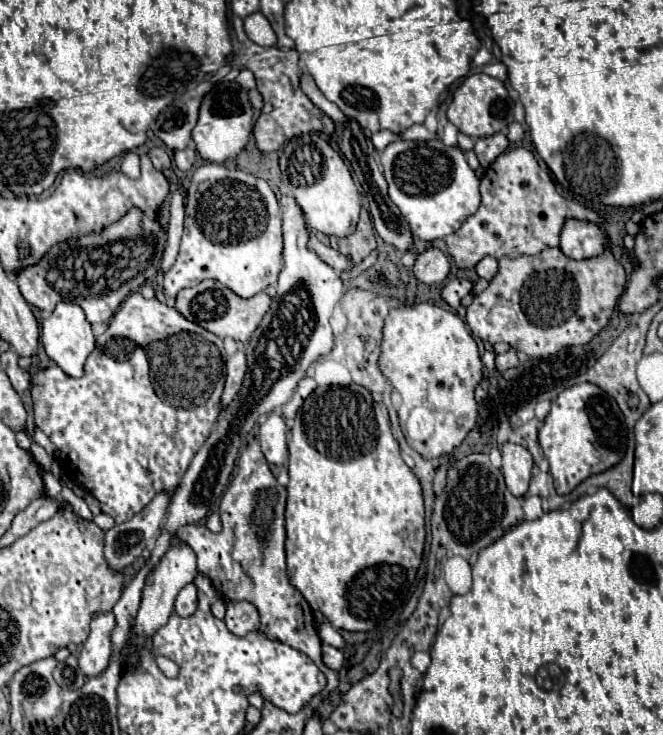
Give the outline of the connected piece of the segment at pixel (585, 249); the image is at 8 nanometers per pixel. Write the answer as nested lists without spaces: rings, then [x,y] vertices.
[[[570,219],[560,235],[560,251],[572,259],[596,257],[604,251],[604,231],[594,223]]]

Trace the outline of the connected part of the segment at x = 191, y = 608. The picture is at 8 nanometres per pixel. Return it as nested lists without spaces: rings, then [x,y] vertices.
[[[188,583],[176,597],[176,603],[174,603],[176,615],[180,617],[192,615],[196,611],[196,603],[198,603],[198,589],[194,583]]]

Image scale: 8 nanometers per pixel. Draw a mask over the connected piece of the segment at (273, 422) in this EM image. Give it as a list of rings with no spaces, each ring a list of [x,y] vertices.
[[[280,411],[268,415],[258,429],[258,441],[268,463],[282,465],[288,459],[288,431]]]

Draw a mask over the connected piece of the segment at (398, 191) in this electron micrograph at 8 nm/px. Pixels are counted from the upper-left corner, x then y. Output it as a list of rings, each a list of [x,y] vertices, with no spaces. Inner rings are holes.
[[[440,139],[432,141],[394,141],[390,143],[382,155],[384,165],[384,177],[388,181],[388,195],[402,211],[404,219],[410,223],[412,233],[422,241],[434,241],[444,239],[458,231],[468,219],[468,215],[474,215],[480,207],[480,177],[476,171],[468,165],[466,155],[460,147],[448,147]]]

